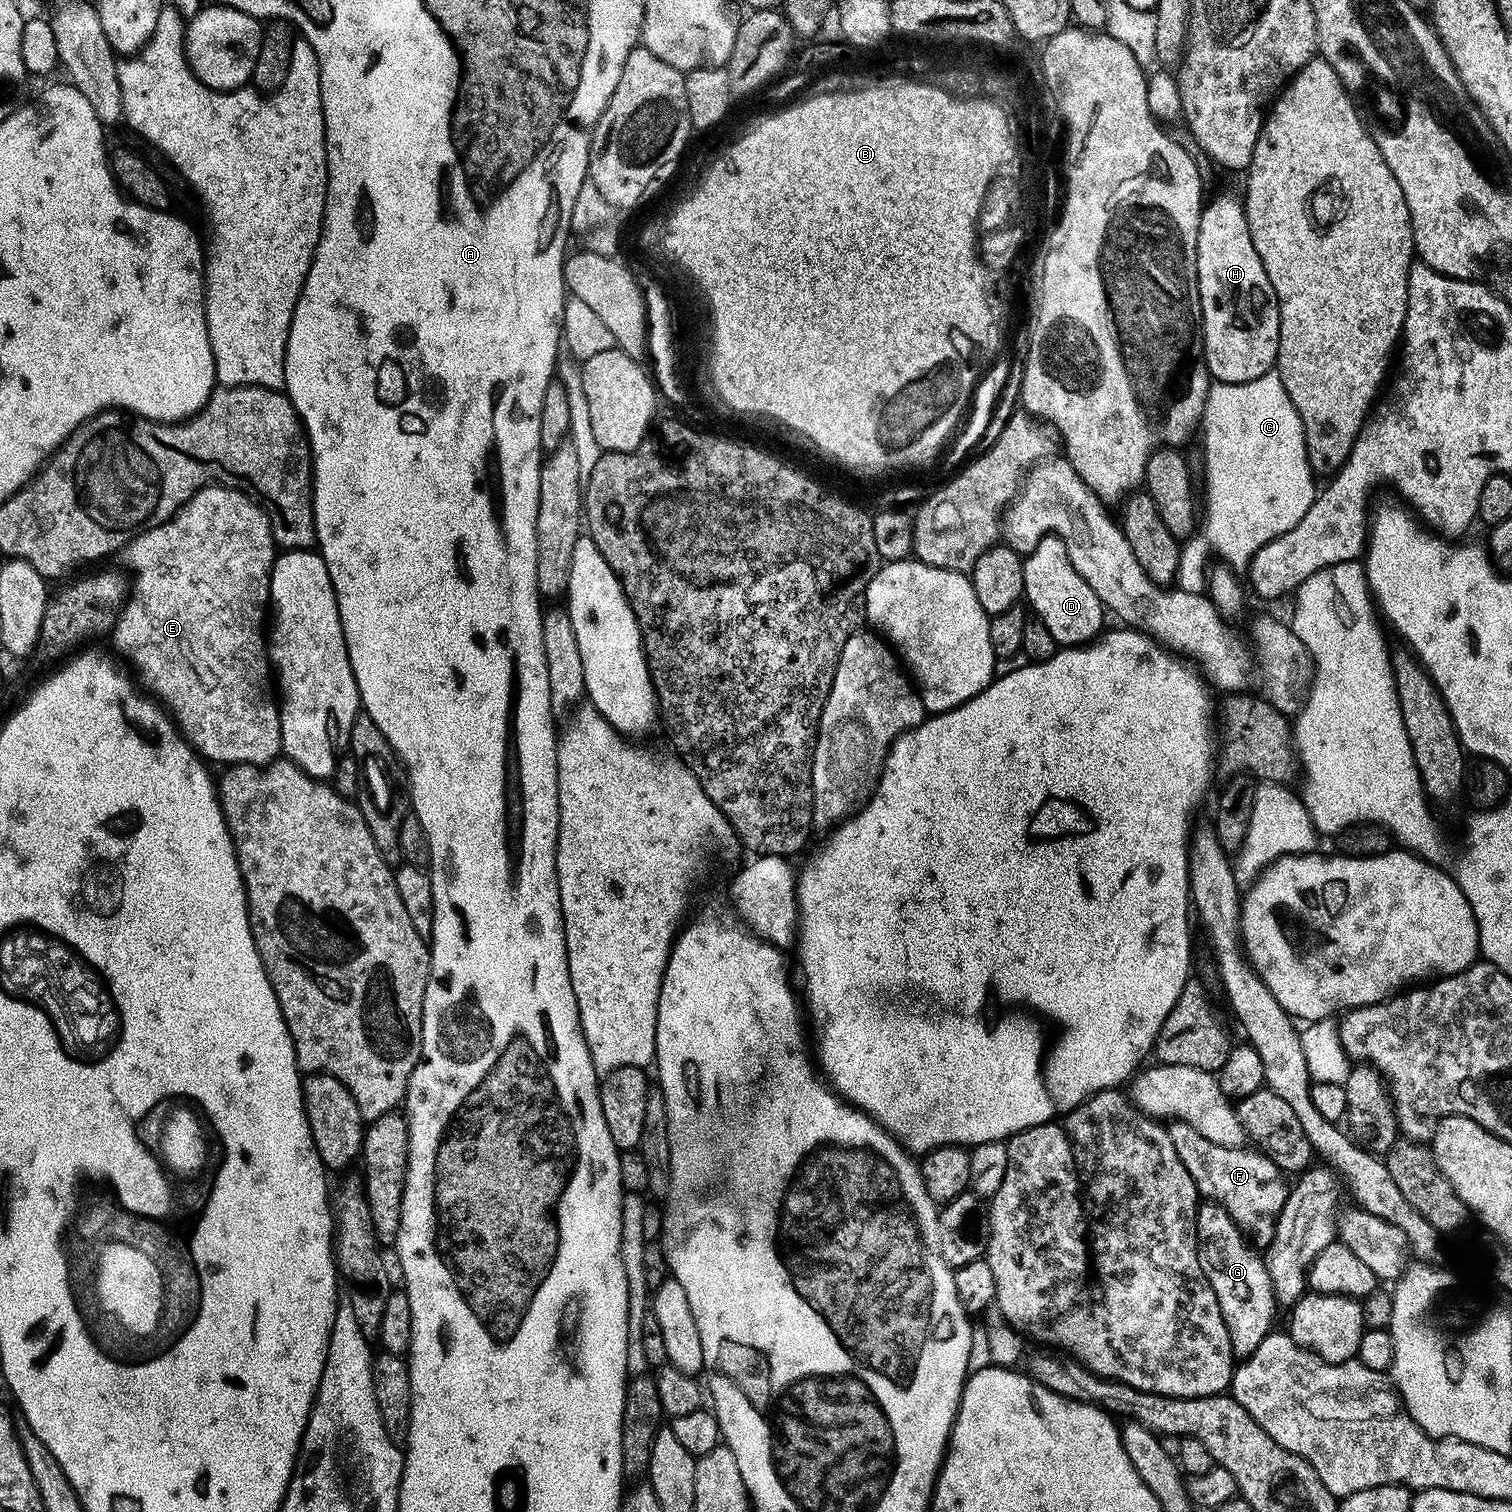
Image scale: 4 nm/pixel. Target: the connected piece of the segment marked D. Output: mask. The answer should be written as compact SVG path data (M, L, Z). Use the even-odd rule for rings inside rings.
M1044 536L1031 554L1023 557L1024 596L1033 608L1035 619L1041 620L1060 646L1083 646L1092 643L1105 631L1104 603L1090 590L1086 578L1068 561L1066 548L1057 536Z

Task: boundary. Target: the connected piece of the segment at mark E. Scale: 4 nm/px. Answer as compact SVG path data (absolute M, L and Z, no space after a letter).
M222 484L200 487L169 520L157 525L156 528L148 528L133 535L122 552L122 556L128 559L128 568L133 572L133 576L131 574L130 591L127 593L127 599L124 601L110 635L110 641L116 647L115 655L117 657L125 656L132 663L131 671L134 673L139 687L163 705L168 715L175 720L180 735L196 749L197 753L205 761L217 760L220 766L233 764L263 766L277 759L282 752L280 747L280 704L277 693L274 691L274 672L270 667L266 647L266 613L270 608L268 587L272 577L272 564L276 561L277 555L278 545L272 536L272 521L269 520L267 512L247 491L236 486Z

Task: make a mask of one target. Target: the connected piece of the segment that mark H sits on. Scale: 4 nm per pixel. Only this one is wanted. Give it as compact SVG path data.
M1220 196L1213 204L1208 202L1203 205L1198 226L1198 246L1196 247L1196 289L1200 295L1200 330L1204 343L1204 364L1208 367L1209 377L1213 381L1220 381L1224 384L1240 384L1271 373L1276 366L1278 334L1280 333L1278 298L1274 294L1274 286L1270 282L1270 278L1266 278L1266 266L1262 266L1262 258L1258 258L1258 250L1254 250L1254 242L1250 238L1250 230L1244 217L1244 205L1237 197L1235 200L1232 196Z

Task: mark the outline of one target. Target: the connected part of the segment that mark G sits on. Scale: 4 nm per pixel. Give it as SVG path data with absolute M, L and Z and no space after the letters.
M1204 1202L1196 1209L1196 1234L1202 1245L1202 1259L1208 1281L1218 1298L1226 1330L1230 1334L1233 1357L1245 1358L1254 1354L1259 1343L1273 1331L1272 1319L1278 1313L1267 1259L1242 1229L1234 1223L1232 1215L1220 1204Z

